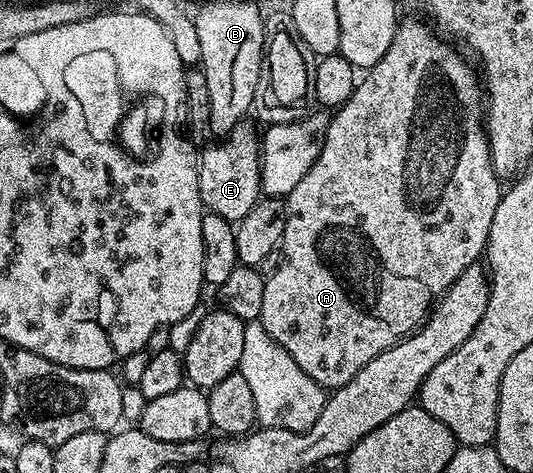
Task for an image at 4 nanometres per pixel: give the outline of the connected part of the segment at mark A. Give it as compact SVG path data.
M416 16L408 17L412 18L405 22L403 19L397 25L396 35L386 56L382 56L382 60L378 60L378 64L374 64L363 75L361 82L359 79L355 83L352 95L331 115L319 160L286 195L286 228L282 253L279 255L280 263L277 264L276 271L272 275L269 273L264 279L262 312L258 321L265 326L272 339L294 358L298 367L328 392L333 392L347 381L353 380L355 374L379 353L386 352L424 325L434 303L443 297L458 280L458 276L472 264L481 261L488 245L490 220L494 220L494 208L498 208L500 203L502 182L492 167L481 79L475 69L464 70L464 62L460 59L461 51L455 45L437 37L427 21Z

